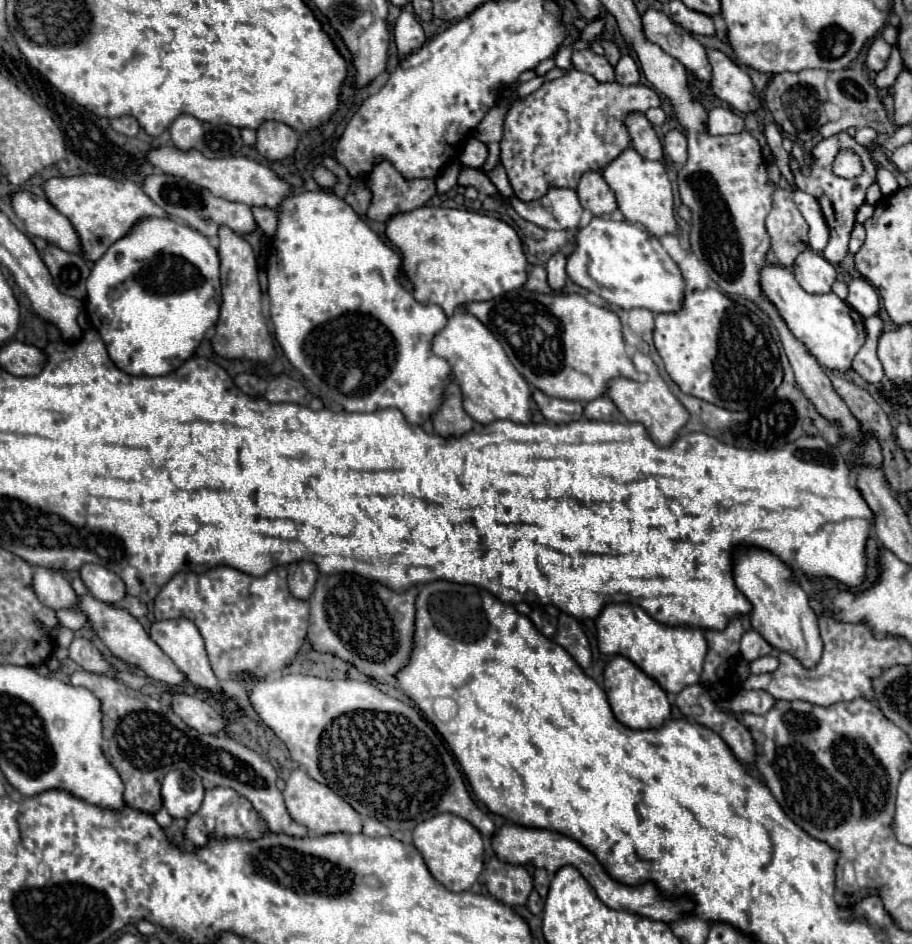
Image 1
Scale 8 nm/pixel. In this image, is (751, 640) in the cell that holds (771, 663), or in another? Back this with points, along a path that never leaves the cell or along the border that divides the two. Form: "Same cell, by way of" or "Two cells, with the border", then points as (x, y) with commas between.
Two cells, with the border (750, 662), (755, 661), (756, 659), (763, 657), (764, 655), (770, 654)

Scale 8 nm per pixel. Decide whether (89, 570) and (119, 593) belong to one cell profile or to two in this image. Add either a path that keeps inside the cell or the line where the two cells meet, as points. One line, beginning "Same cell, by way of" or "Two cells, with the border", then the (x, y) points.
Same cell, by way of (100, 589)

